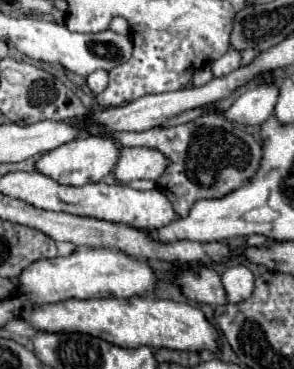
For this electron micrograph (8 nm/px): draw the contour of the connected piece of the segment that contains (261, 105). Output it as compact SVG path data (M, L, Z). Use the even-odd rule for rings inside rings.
M276 83L252 85L244 93L240 93L230 109L226 111L226 119L242 123L242 125L260 125L274 113L274 105L278 99Z

